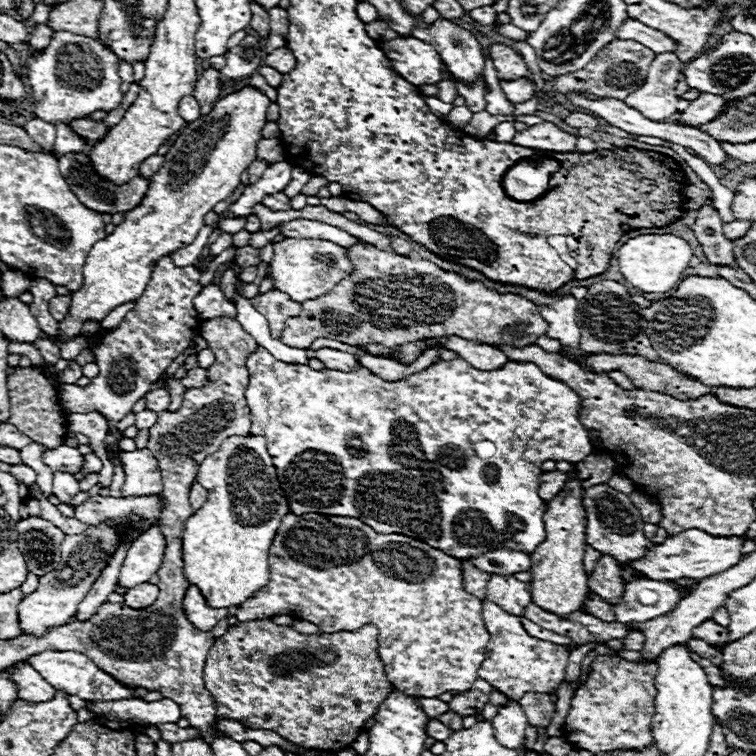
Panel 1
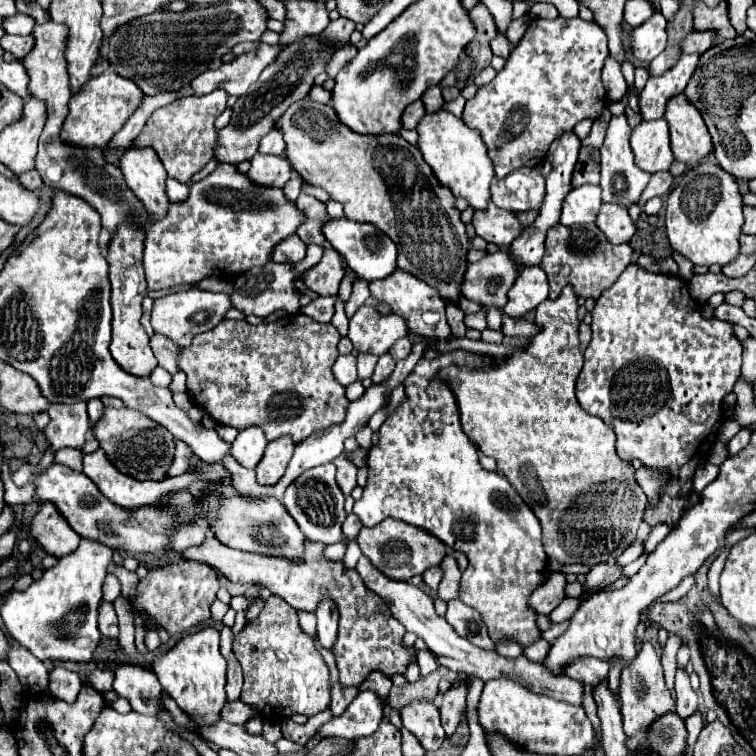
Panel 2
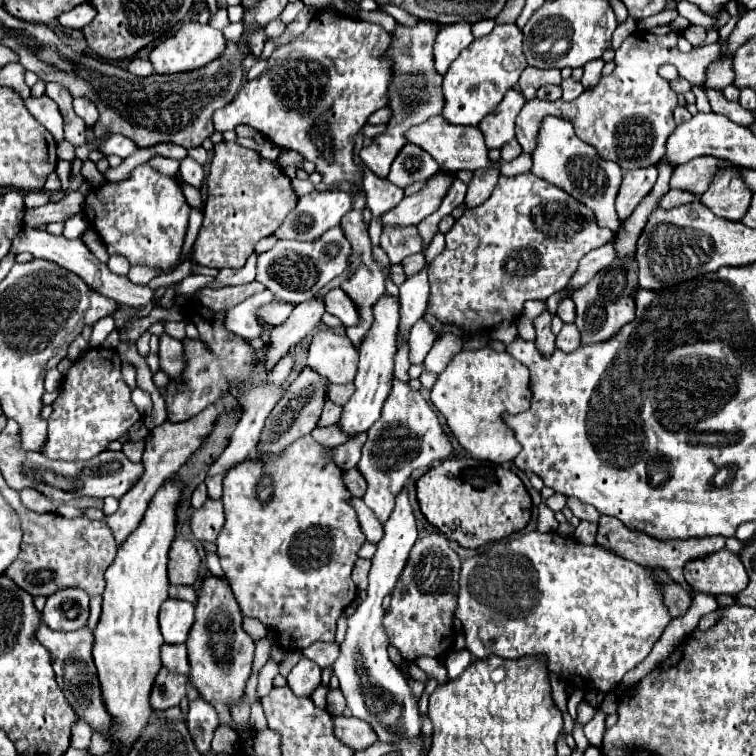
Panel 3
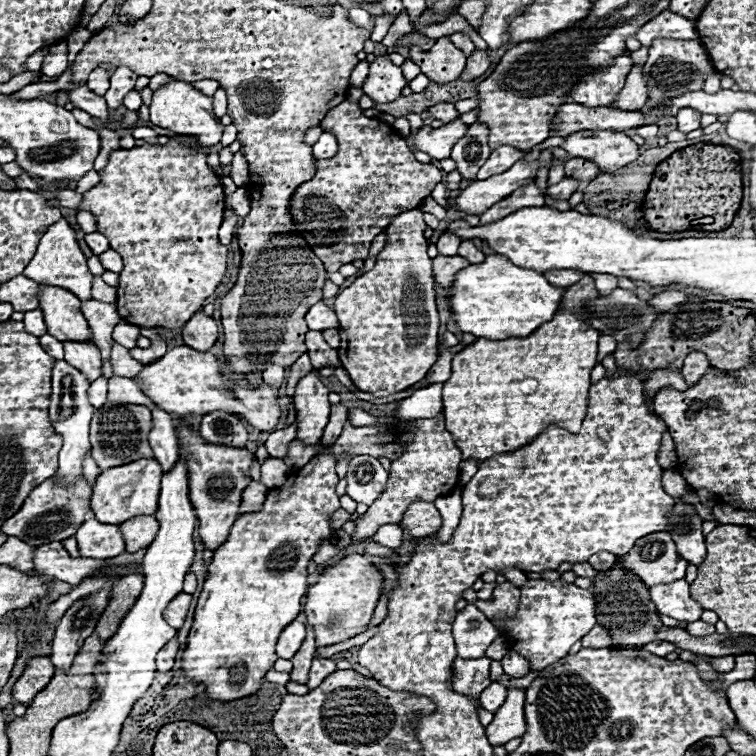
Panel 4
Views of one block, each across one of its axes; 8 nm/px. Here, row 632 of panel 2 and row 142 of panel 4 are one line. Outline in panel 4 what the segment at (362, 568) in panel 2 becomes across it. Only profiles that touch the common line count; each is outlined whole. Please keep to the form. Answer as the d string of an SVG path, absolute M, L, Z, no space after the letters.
M454 120L454 122L444 124L440 128L422 126L416 134L410 134L410 138L418 150L426 152L434 160L444 160L444 158L450 158L452 146L462 136L466 136L466 130L468 130L466 124L460 124L458 120Z

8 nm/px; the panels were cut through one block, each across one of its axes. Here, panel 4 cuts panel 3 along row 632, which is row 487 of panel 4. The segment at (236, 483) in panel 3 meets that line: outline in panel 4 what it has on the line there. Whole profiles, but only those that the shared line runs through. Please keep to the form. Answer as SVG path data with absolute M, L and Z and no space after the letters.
M322 454L322 456L316 456L314 460L310 460L304 468L300 468L298 472L290 474L288 480L284 482L284 486L280 488L272 488L268 490L266 494L266 502L262 506L260 512L256 514L240 514L234 522L234 526L230 528L230 534L228 534L228 540L214 552L214 558L212 558L212 564L208 566L208 580L204 582L204 588L202 588L202 594L200 594L200 600L196 604L196 614L194 614L194 624L192 624L192 630L188 634L188 646L184 650L184 656L182 656L182 672L184 676L188 676L192 682L196 684L206 684L206 696L210 700L234 700L238 696L250 696L250 692L258 692L258 688L262 686L264 682L264 676L268 670L274 668L274 662L276 662L276 652L274 652L274 646L276 646L276 640L282 632L282 628L286 628L300 612L302 612L302 598L308 590L308 572L306 572L306 566L308 562L312 560L316 548L320 546L322 538L330 538L332 536L332 530L330 530L330 516L334 510L340 508L340 500L336 496L336 484L338 484L338 476L334 472L334 456L330 454Z

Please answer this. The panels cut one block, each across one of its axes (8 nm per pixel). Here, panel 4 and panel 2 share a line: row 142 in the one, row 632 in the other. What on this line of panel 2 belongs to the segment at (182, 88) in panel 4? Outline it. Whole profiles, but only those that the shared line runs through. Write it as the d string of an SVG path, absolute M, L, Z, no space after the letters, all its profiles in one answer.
M204 628L196 634L190 634L186 638L182 638L172 650L168 650L166 654L160 654L154 662L154 672L162 684L162 688L170 694L170 698L174 698L174 702L200 726L214 726L220 720L220 710L222 706L228 702L226 700L226 692L224 692L224 684L226 684L226 660L220 654L220 634L214 628Z

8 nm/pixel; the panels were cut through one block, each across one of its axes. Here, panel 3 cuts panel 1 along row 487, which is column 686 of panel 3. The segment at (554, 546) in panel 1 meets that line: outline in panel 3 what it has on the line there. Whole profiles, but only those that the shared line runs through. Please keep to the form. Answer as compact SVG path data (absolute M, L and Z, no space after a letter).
M720 550L688 562L684 568L684 578L696 592L706 592L714 596L738 594L748 584L748 574L742 566L740 556L728 550Z

